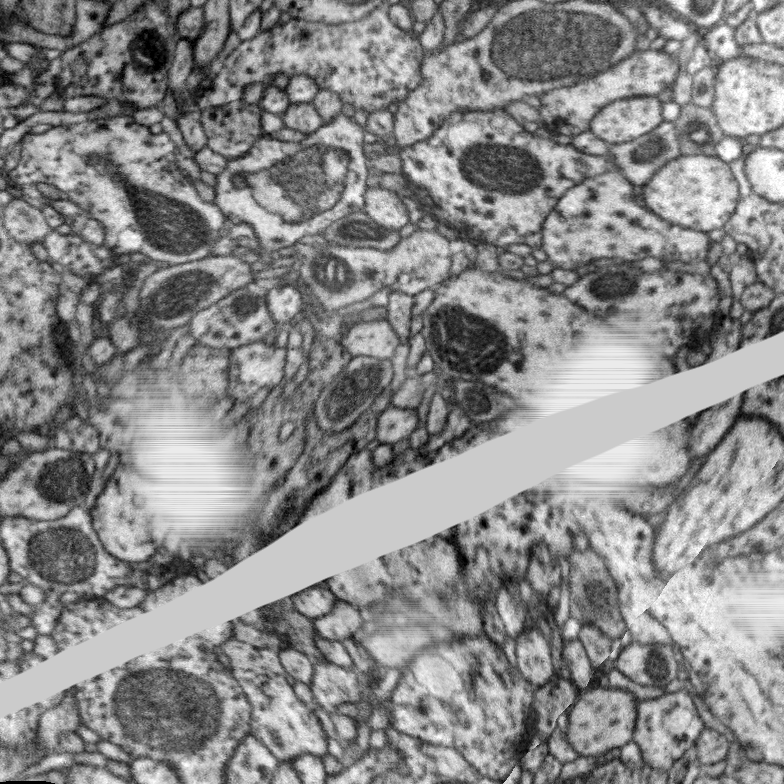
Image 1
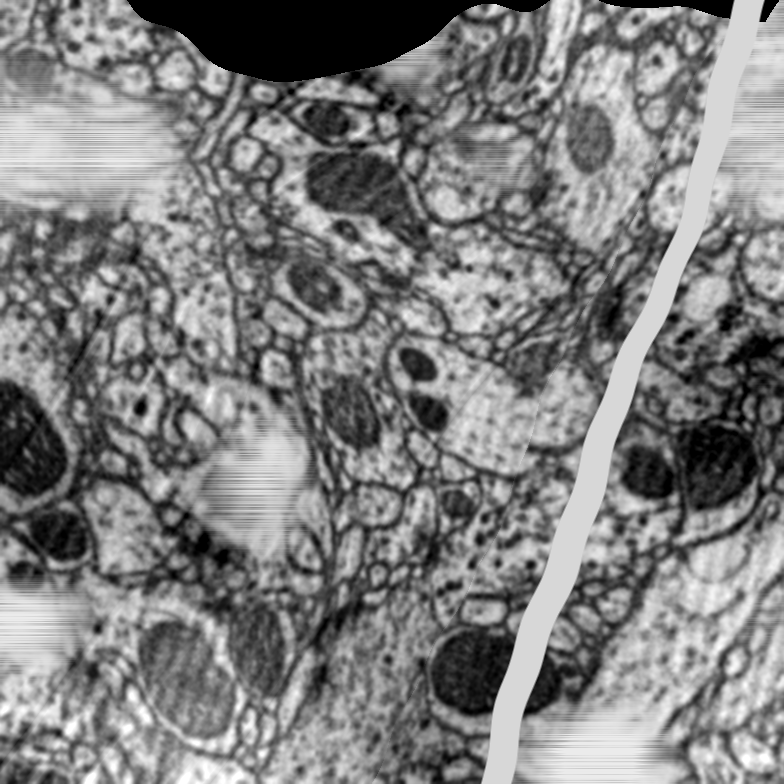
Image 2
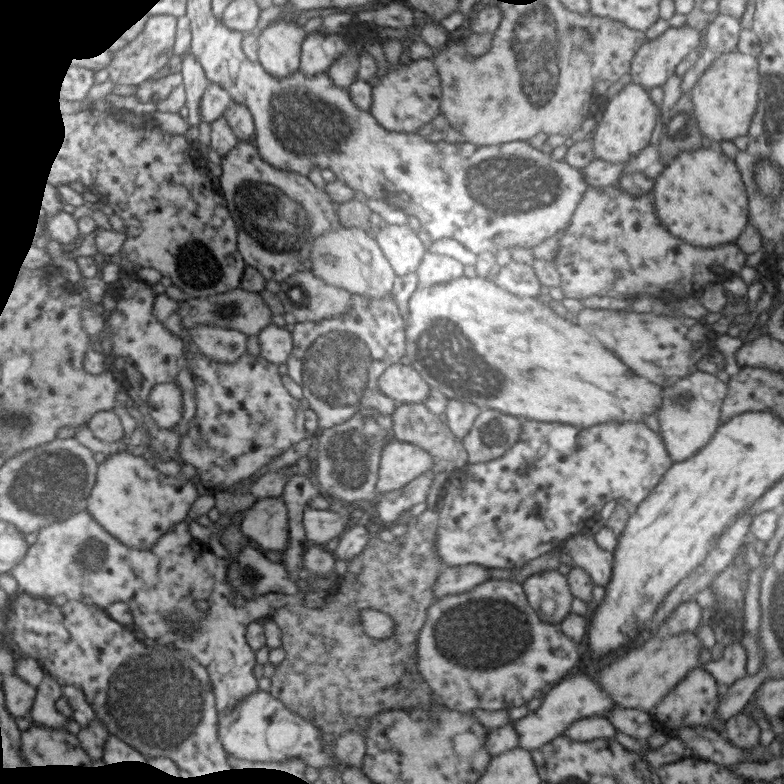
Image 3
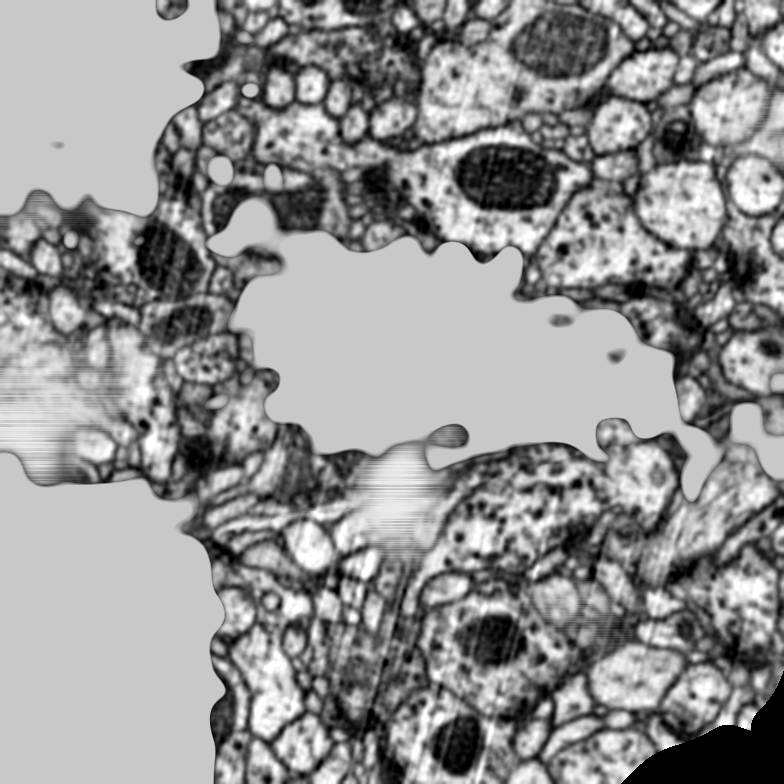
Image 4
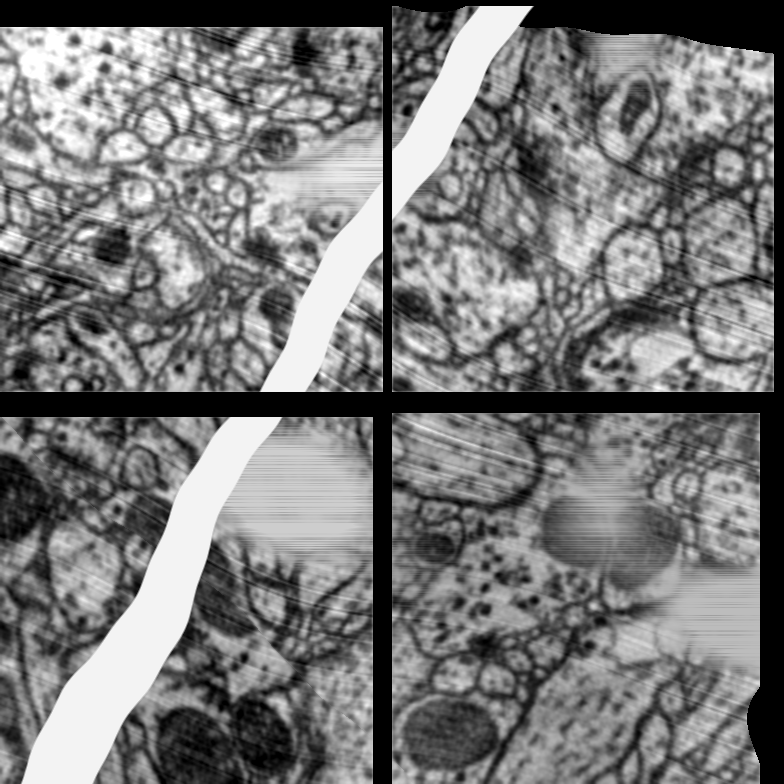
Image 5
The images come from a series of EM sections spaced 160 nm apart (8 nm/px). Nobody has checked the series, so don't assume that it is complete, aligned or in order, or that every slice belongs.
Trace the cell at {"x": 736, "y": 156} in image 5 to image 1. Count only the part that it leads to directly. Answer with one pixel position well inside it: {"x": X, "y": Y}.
{"x": 566, "y": 109}

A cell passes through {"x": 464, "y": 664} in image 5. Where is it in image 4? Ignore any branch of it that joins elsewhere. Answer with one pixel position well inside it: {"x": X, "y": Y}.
{"x": 450, "y": 587}

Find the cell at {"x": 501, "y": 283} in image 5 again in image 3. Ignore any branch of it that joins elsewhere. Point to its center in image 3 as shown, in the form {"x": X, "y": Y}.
{"x": 496, "y": 198}

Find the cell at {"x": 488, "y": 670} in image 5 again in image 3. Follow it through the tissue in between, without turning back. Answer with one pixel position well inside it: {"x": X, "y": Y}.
{"x": 545, "y": 585}

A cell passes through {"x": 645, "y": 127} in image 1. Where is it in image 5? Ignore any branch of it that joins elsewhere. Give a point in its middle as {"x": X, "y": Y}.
{"x": 633, "y": 263}

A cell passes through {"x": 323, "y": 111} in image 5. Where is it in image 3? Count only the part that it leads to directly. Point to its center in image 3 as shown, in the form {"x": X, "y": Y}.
{"x": 242, "y": 14}

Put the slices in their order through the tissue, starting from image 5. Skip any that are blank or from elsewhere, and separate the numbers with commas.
5, 2, 3, 4, 1

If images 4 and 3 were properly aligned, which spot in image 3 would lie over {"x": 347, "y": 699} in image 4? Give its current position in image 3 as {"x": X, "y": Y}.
{"x": 319, "y": 688}

